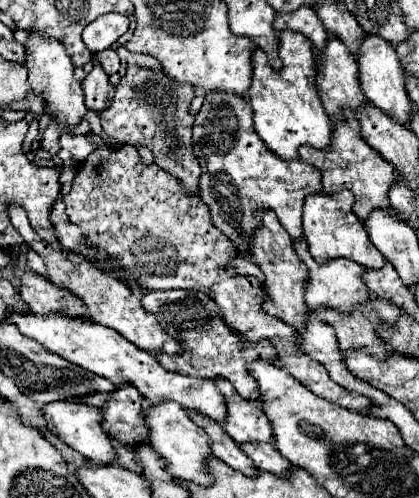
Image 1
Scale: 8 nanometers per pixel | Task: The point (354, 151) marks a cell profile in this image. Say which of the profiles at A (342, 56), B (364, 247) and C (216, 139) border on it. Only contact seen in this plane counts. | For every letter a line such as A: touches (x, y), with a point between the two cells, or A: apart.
A: touches (343, 114)
B: touches (353, 198)
C: touches (316, 169)

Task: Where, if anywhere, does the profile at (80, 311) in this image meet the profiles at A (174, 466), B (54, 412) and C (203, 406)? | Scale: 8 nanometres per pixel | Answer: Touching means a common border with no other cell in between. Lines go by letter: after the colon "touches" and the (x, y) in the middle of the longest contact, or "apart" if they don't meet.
A: apart
B: apart
C: touches (60, 313)

